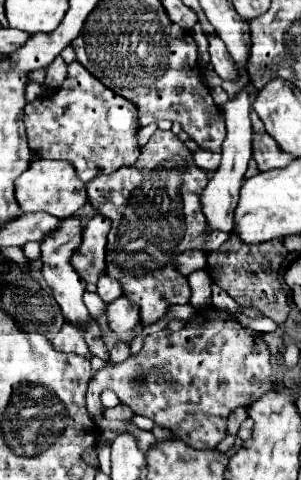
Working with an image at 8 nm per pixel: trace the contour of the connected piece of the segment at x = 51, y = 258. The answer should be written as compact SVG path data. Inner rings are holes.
M68 217L62 219L60 227L42 241L42 273L44 279L48 283L48 287L52 289L52 295L56 299L56 303L62 309L62 315L66 317L68 323L76 325L80 331L84 331L90 323L90 313L86 309L86 305L82 303L82 293L86 289L86 281L74 271L74 267L70 265L70 255L74 253L74 249L80 243L80 219L78 217Z

